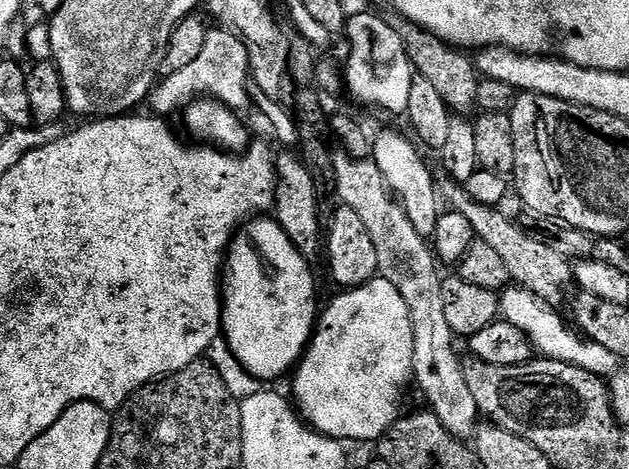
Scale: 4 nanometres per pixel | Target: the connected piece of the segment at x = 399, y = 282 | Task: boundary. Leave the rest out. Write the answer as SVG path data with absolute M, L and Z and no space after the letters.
M338 151L333 154L332 168L332 189L333 192L338 192L337 200L352 207L352 211L360 215L372 244L376 247L378 276L388 279L388 283L392 283L392 287L400 291L400 299L404 299L404 303L408 305L414 340L413 380L416 382L416 389L418 385L419 391L426 396L426 405L439 417L440 423L452 436L473 438L480 424L480 414L476 399L468 387L468 379L464 379L463 358L458 358L458 353L454 350L455 333L444 315L444 299L441 297L443 278L438 275L440 265L433 248L428 244L427 238L419 235L416 227L412 227L412 219L408 219L401 201L390 190L390 185L376 162L372 159L352 159L347 153Z

